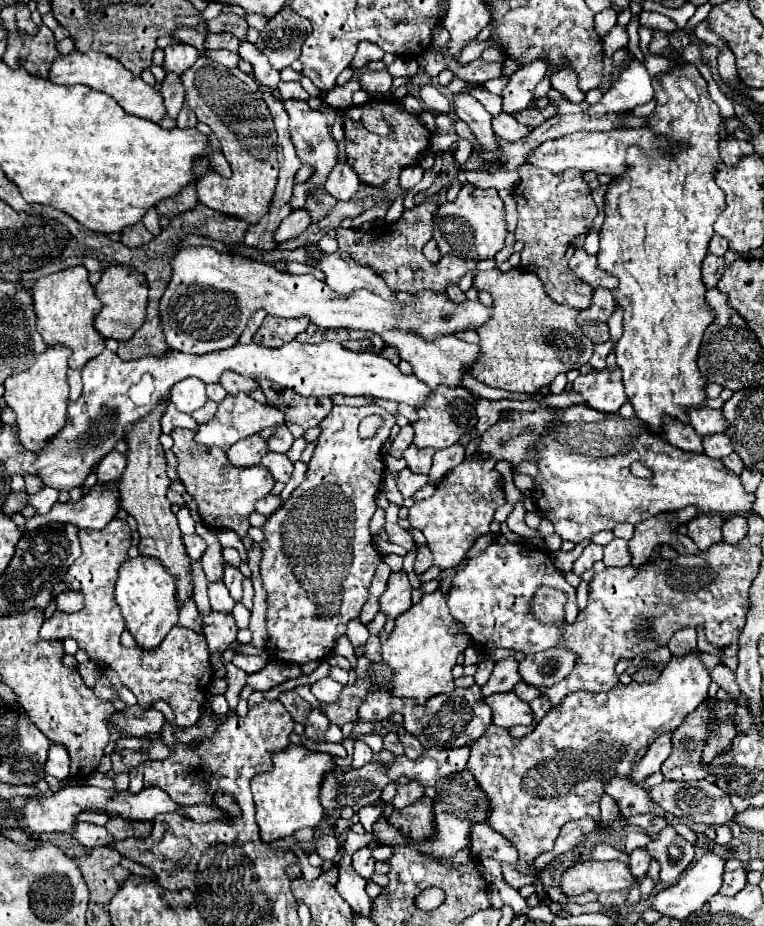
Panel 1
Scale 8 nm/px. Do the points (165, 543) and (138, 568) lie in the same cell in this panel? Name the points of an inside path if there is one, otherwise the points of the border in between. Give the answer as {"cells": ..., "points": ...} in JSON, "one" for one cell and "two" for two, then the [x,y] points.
{"cells":"two","points":[[139,555],[157,558],[166,569],[166,572],[174,577],[176,600],[179,609]]}

